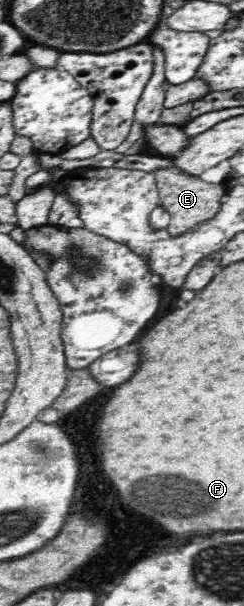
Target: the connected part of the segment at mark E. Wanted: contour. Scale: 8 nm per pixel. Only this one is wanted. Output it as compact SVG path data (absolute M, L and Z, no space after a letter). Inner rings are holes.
M175 167L160 169L153 172L155 175L158 191L159 205L169 212L170 223L166 228L171 236L178 236L215 217L221 207L221 199L227 194L227 187L223 182L205 183L199 176L186 175Z

